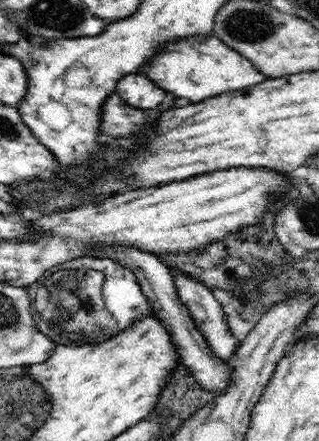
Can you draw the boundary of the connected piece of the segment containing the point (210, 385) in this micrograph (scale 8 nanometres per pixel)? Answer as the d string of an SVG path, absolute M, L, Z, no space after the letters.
M123 245L97 249L97 251L91 251L89 255L111 257L113 261L119 261L123 267L131 269L140 283L143 295L149 301L150 311L157 316L157 319L161 321L163 327L169 333L181 361L191 370L195 379L207 391L216 391L217 394L223 390L226 391L226 387L229 387L232 378L233 362L222 361L222 359L213 355L209 344L205 341L205 336L197 329L190 311L179 300L179 294L177 294L177 288L175 288L175 282L173 282L173 274L171 274L171 267L165 266L155 254L139 251L135 247L123 247Z

